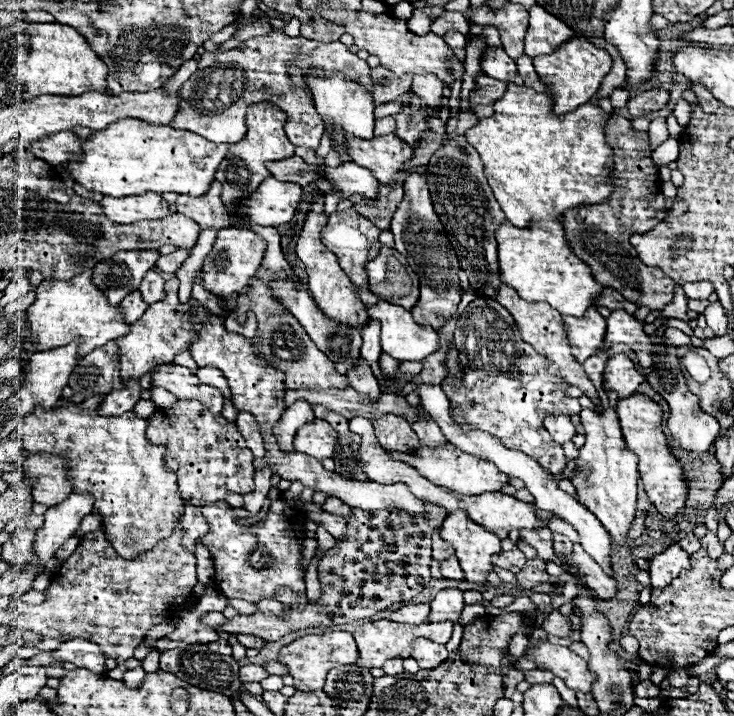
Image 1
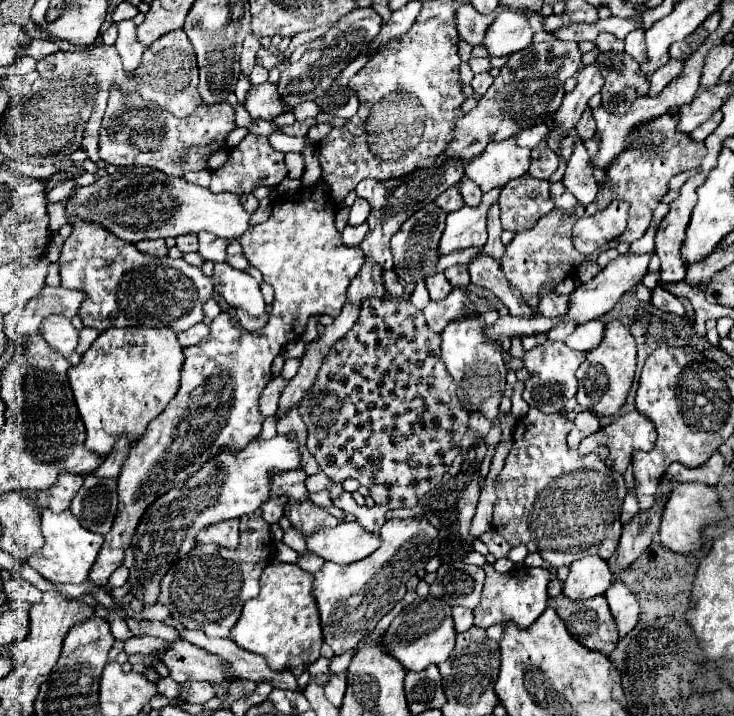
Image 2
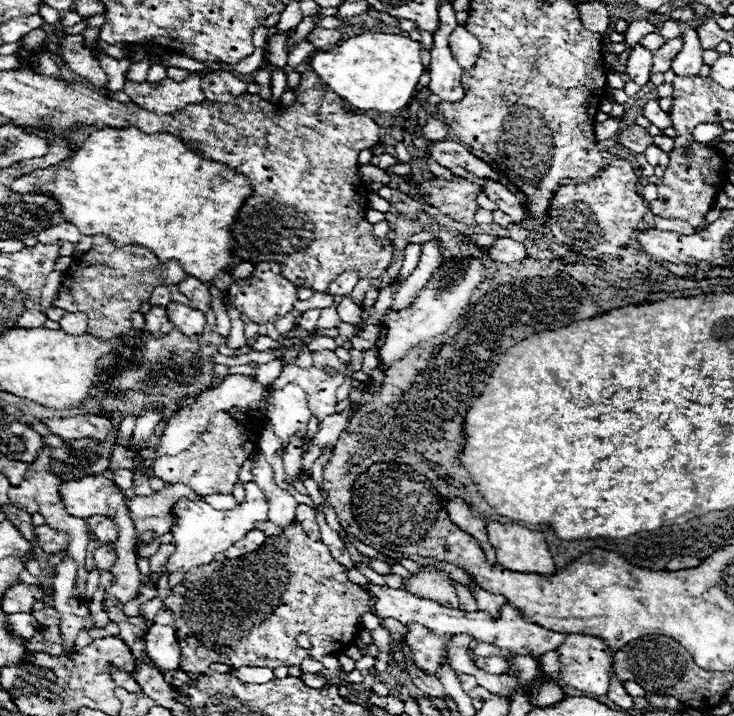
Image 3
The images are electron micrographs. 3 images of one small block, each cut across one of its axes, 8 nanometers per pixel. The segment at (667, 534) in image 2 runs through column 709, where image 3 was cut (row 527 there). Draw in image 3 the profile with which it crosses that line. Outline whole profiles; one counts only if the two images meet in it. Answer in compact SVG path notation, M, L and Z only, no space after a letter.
M486 522L490 544L496 548L498 564L516 572L552 574L554 562L542 532L532 532L516 524Z

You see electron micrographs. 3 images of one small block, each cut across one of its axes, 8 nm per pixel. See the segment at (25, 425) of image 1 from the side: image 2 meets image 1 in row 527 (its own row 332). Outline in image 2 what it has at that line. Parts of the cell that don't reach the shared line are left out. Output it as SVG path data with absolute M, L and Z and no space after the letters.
M132 326L104 330L84 352L80 364L68 370L70 388L74 392L74 400L82 416L82 422L86 426L86 448L96 454L108 454L114 448L120 434L128 434L132 440L138 440L144 434L148 422L154 420L176 396L182 364L184 364L182 346L172 328Z

